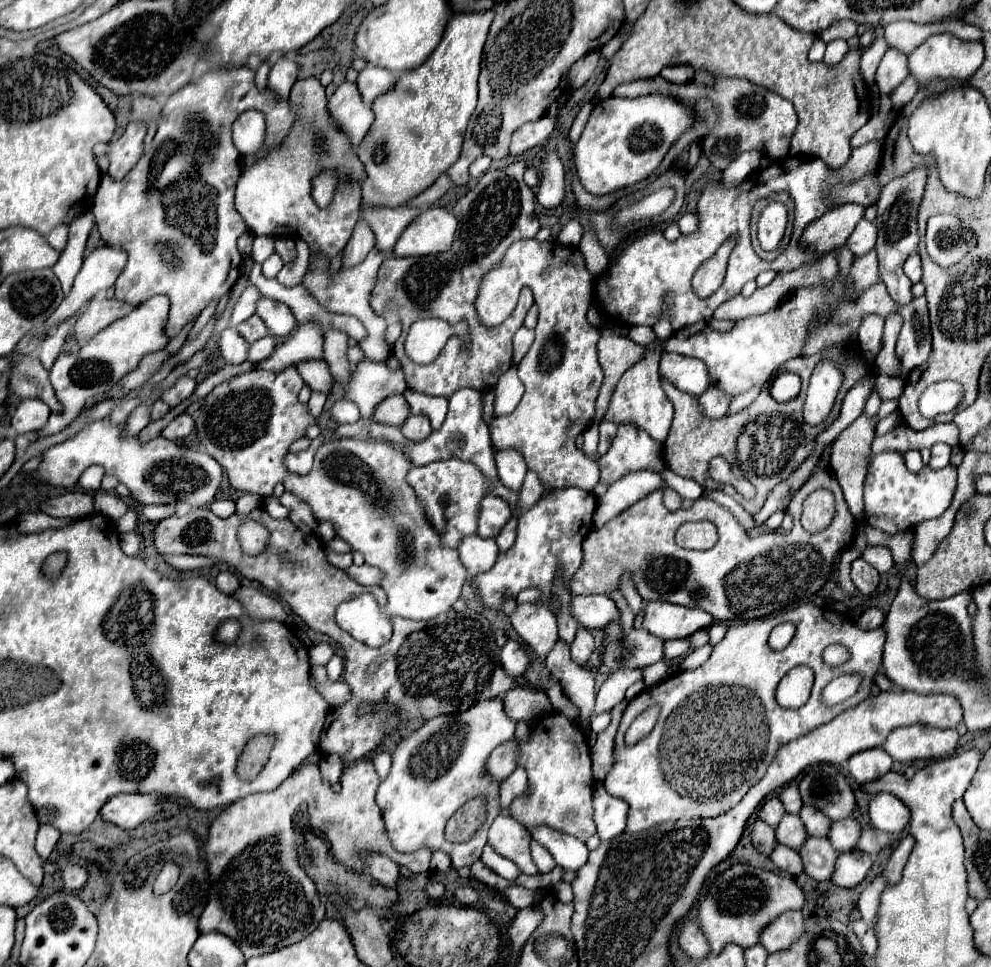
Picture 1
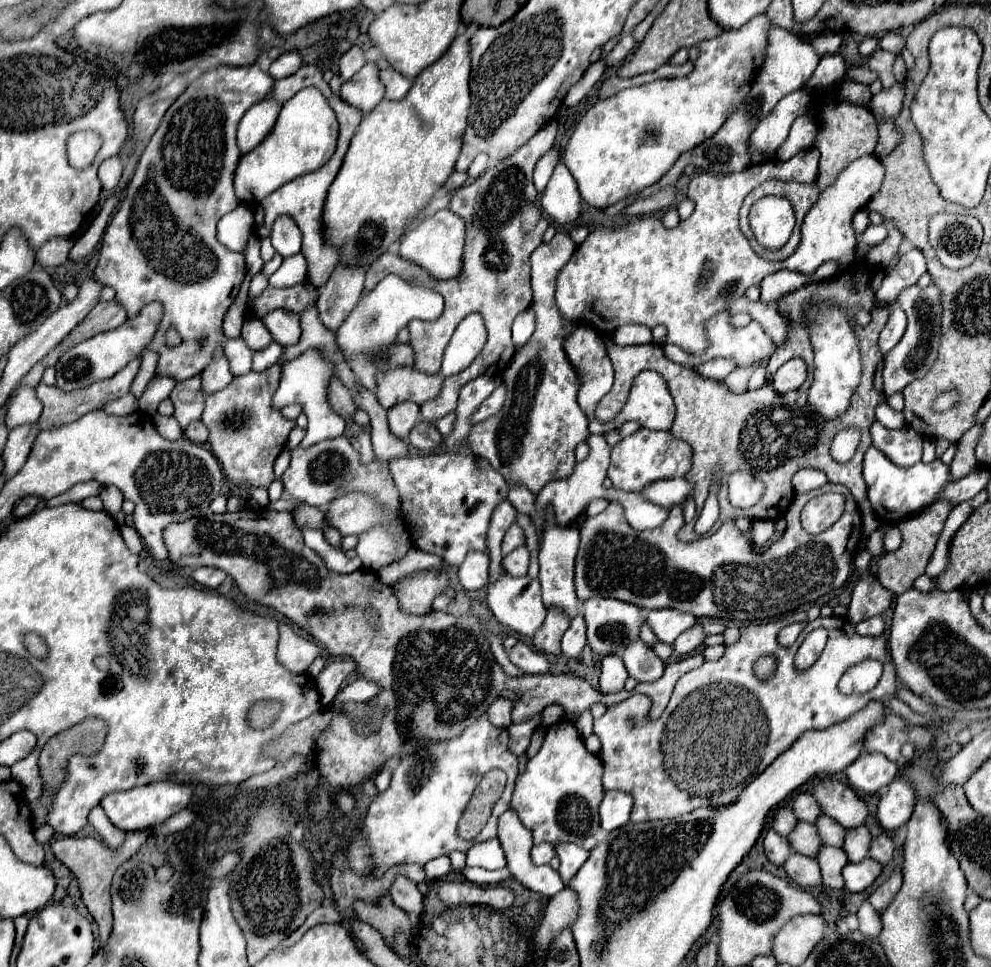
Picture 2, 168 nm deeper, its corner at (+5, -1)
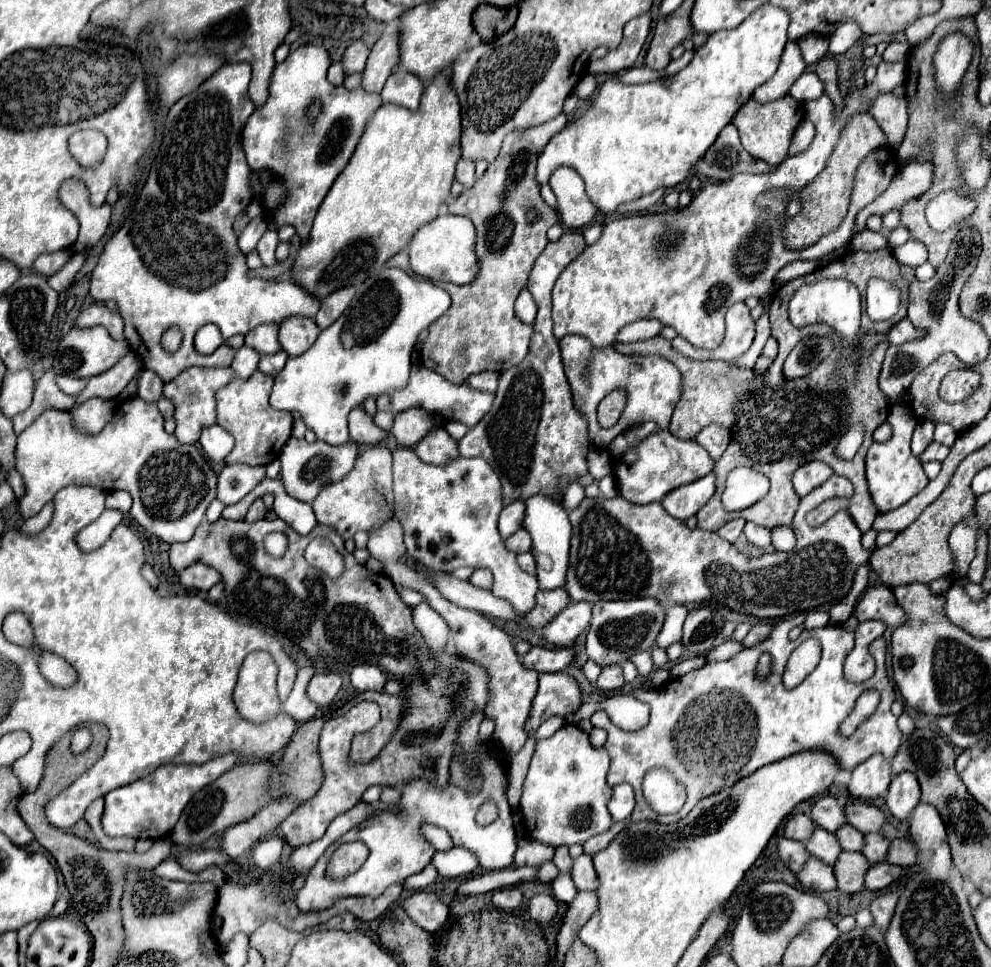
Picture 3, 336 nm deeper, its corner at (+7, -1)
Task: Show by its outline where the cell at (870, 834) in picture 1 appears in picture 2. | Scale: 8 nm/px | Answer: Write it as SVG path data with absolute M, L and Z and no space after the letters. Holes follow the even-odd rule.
M881 834L881 836L877 836L877 838L871 840L871 846L869 846L869 854L867 856L873 858L873 860L877 860L877 862L881 862L881 864L885 864L885 862L891 860L893 848L895 848L893 840L889 836Z

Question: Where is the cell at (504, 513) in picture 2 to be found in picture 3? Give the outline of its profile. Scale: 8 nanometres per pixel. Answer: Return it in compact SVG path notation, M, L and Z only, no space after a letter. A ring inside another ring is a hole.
M515 500L509 506L505 506L501 510L499 516L499 532L503 538L509 538L515 530L519 530L523 526L523 502Z

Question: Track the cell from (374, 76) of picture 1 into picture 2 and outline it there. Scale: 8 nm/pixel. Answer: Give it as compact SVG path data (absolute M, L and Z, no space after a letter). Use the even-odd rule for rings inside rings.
M393 68L381 70L379 78L381 78L381 84L385 86L385 98L387 100L401 100L411 88L411 80L405 78L403 74L395 72Z

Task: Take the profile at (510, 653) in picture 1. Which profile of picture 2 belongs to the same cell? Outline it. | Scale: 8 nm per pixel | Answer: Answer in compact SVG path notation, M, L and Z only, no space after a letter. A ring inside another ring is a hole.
M517 642L509 650L509 660L525 674L545 674L549 670L549 662L545 660L543 654L533 652L529 646L523 642Z

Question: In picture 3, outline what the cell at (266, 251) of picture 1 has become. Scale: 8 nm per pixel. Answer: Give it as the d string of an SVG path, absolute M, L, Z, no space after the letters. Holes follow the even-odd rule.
M267 230L263 234L263 238L257 242L257 252L259 252L259 258L263 262L263 266L271 268L277 264L275 260L275 248L277 248L277 232L275 230Z

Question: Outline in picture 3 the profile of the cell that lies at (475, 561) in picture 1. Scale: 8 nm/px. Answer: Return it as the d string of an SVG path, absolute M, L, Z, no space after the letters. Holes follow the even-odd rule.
M479 568L479 570L475 570L475 574L469 578L469 582L475 584L475 586L479 586L479 588L491 590L491 586L493 586L493 574L491 574L489 570L485 570L485 568Z

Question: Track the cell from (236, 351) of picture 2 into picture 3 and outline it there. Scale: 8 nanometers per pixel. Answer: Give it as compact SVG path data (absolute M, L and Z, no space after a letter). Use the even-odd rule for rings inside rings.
M243 346L235 352L235 360L233 360L231 368L235 370L235 376L247 380L257 370L257 364L259 364L259 352L255 352L249 346Z

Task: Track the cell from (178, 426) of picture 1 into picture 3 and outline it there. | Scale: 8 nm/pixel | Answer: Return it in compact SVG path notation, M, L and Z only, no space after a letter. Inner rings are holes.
M209 426L201 432L199 444L203 446L205 454L213 462L223 462L225 456L233 450L235 440L231 438L229 432L225 432L221 426Z

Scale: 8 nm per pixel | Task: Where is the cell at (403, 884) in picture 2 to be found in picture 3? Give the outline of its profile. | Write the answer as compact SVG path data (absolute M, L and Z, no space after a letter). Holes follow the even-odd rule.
M415 892L403 904L405 912L413 922L417 922L427 932L437 932L447 924L449 906L437 898L433 892Z

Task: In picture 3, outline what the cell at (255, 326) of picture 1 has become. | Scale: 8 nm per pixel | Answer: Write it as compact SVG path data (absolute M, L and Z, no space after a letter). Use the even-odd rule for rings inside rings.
M261 324L245 336L245 344L257 350L259 354L275 354L281 350L277 334L279 334L279 324Z

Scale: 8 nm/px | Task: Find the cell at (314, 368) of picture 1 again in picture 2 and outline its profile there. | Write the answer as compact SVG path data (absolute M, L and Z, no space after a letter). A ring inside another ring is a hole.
M331 378L331 382L329 382L329 404L343 418L351 418L355 412L351 392L341 384L339 378Z

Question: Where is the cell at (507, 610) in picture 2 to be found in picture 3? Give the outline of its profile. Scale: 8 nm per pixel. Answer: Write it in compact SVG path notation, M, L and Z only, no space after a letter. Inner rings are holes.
M397 448L393 452L393 492L395 518L403 528L409 558L415 558L425 566L441 572L453 572L459 566L489 568L495 576L491 592L497 598L509 600L521 616L525 616L535 606L535 592L539 590L537 578L523 572L515 560L515 554L505 548L505 542L497 530L499 510L503 508L501 482L499 476L491 470L491 466L483 462L483 458L457 458L445 466L433 466L421 462L411 448Z

